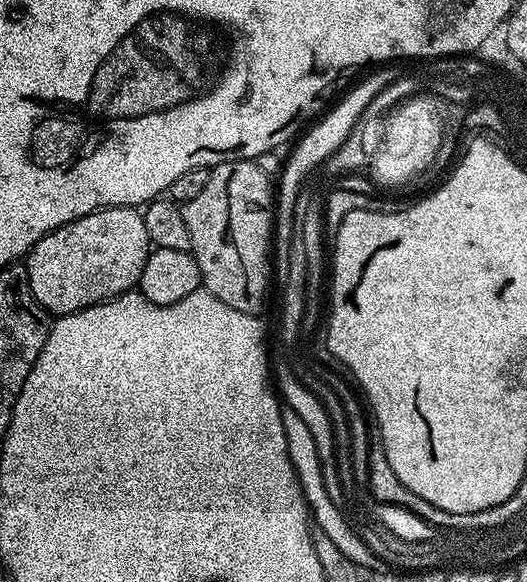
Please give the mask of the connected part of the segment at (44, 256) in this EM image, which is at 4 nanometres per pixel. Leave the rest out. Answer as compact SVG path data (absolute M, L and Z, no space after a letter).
M105 207L47 233L47 237L37 242L27 256L29 288L35 301L45 308L50 316L70 315L134 290L141 282L143 265L150 250L145 217L137 207Z

